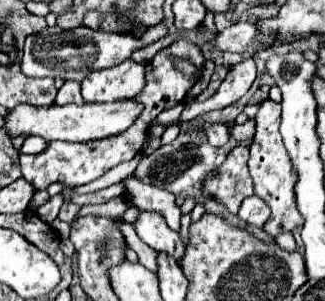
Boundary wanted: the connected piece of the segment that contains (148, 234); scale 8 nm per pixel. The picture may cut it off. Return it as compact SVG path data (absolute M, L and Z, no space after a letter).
M141 212L139 220L135 222L135 230L139 234L139 238L151 246L157 252L165 252L169 256L173 256L175 260L181 260L185 254L185 246L183 240L179 238L177 232L173 232L161 214L155 212Z

